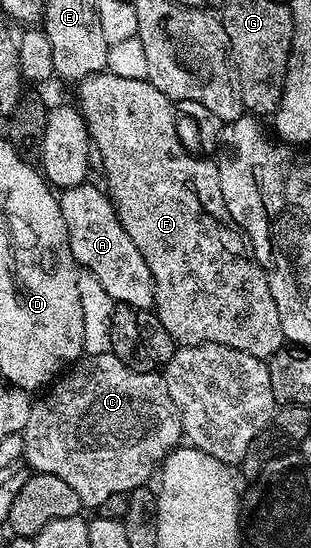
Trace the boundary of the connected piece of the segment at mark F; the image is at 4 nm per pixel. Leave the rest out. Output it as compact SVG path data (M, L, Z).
M107 71L95 73L86 79L82 79L75 86L76 101L84 123L88 129L88 136L91 137L91 144L94 146L94 153L100 156L100 165L104 168L104 181L106 192L111 200L112 206L116 209L118 219L134 239L134 247L146 259L146 267L150 267L152 286L156 292L154 312L158 319L162 319L162 327L170 331L177 346L198 345L198 344L222 344L226 347L237 348L249 355L270 359L279 349L285 348L286 342L282 331L282 322L278 319L278 307L274 307L274 295L270 295L270 287L266 283L264 270L256 262L246 248L245 238L236 224L236 220L230 215L226 207L226 199L222 199L222 185L218 179L215 160L205 159L203 156L189 153L180 142L180 136L176 130L176 110L174 103L158 87L151 85L147 79L122 79L122 75L114 75Z

